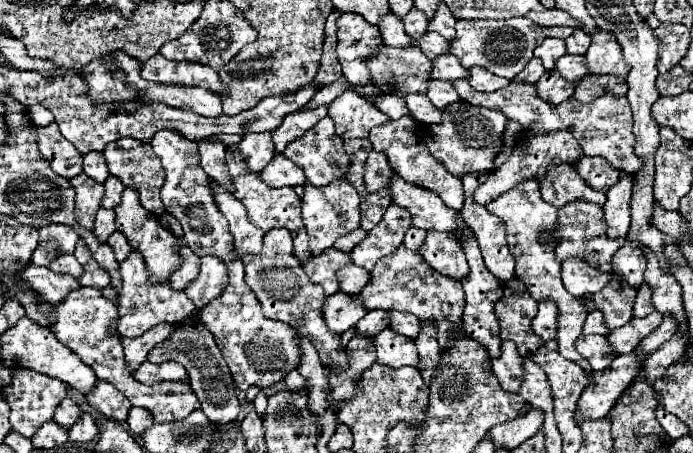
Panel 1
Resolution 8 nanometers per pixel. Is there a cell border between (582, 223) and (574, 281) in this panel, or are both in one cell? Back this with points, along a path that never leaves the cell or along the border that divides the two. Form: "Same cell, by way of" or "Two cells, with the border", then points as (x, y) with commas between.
Two cells, with the border (562, 262), (567, 259), (579, 258), (587, 262), (587, 265), (599, 269), (599, 271), (612, 272)

